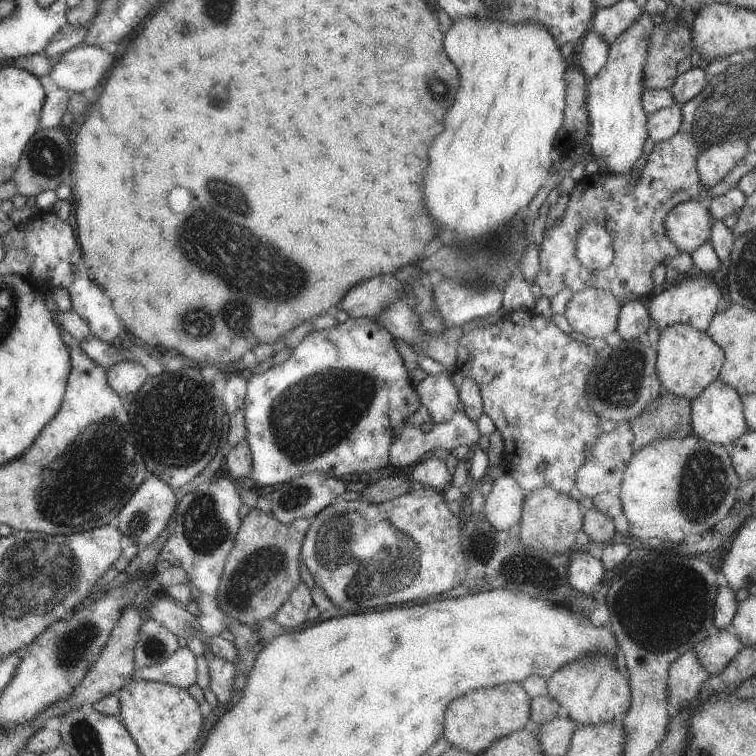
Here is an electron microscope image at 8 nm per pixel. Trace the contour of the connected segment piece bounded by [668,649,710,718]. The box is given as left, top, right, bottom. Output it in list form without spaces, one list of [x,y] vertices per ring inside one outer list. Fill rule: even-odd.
[[[696,650],[686,651],[669,668],[669,715],[675,717],[700,692],[708,677],[708,671],[697,660]]]

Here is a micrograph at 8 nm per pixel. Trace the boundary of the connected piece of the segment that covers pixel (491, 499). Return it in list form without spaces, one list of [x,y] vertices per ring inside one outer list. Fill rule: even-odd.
[[[504,473],[496,480],[493,480],[492,489],[484,499],[482,514],[488,519],[488,522],[496,528],[497,531],[508,531],[514,525],[519,524],[521,519],[521,510],[524,499],[527,494],[517,485],[517,482],[508,473]]]

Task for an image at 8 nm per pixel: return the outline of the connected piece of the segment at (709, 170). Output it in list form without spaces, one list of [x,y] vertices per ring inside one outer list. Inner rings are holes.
[[[747,139],[719,142],[704,148],[696,157],[701,184],[707,189],[718,185],[749,152]]]

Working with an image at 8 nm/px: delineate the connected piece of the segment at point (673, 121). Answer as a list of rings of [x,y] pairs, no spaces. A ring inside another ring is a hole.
[[[678,103],[661,108],[647,115],[647,138],[654,143],[668,140],[676,134],[682,120],[681,105]]]

